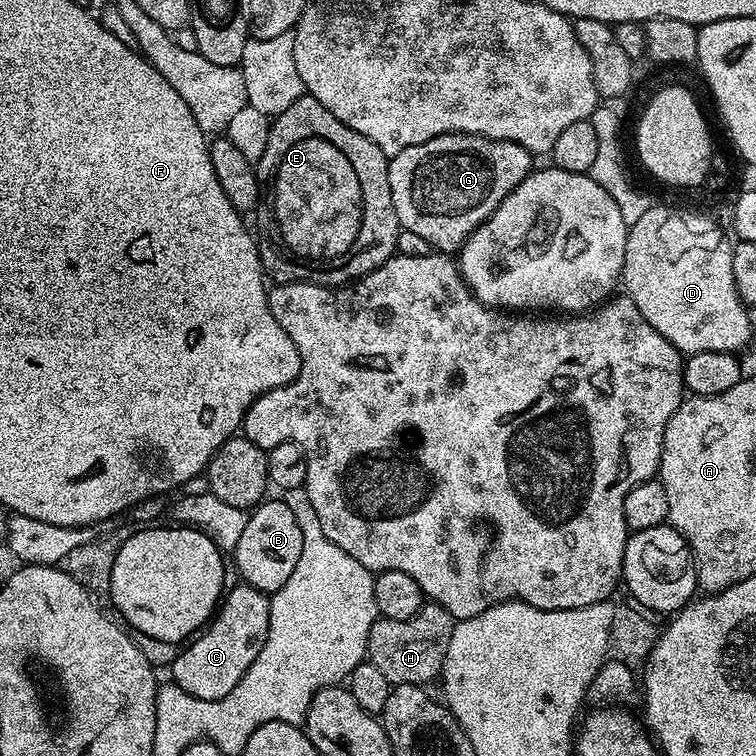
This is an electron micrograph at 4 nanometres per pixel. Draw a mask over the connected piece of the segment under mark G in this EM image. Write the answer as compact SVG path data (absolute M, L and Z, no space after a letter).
M447 132L438 138L430 138L430 142L406 146L406 150L391 157L388 162L390 194L400 227L414 230L414 234L426 238L426 242L430 242L437 253L455 253L463 248L469 234L489 220L497 206L533 171L532 160L533 153L521 144L485 136L467 136L465 132Z

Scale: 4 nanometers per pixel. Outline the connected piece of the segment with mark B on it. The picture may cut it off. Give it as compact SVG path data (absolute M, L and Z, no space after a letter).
M283 498L265 499L251 509L246 530L238 542L234 559L240 571L239 579L265 594L278 591L286 586L286 578L294 574L294 566L298 566L298 558L302 554L302 529L298 526L298 518L286 506Z

